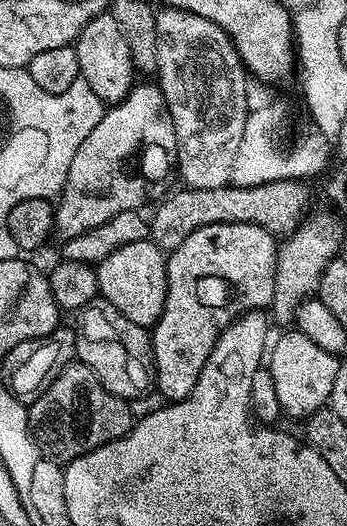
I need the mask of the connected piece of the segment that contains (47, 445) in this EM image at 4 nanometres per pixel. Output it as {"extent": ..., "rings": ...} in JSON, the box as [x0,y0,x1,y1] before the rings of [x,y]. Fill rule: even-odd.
{"extent":[27,360,133,464],"rings":[[[73,360],[47,390],[30,403],[27,427],[42,457],[66,464],[126,436],[133,425],[131,410],[127,406],[130,406],[128,399],[110,394],[88,366]]]}

